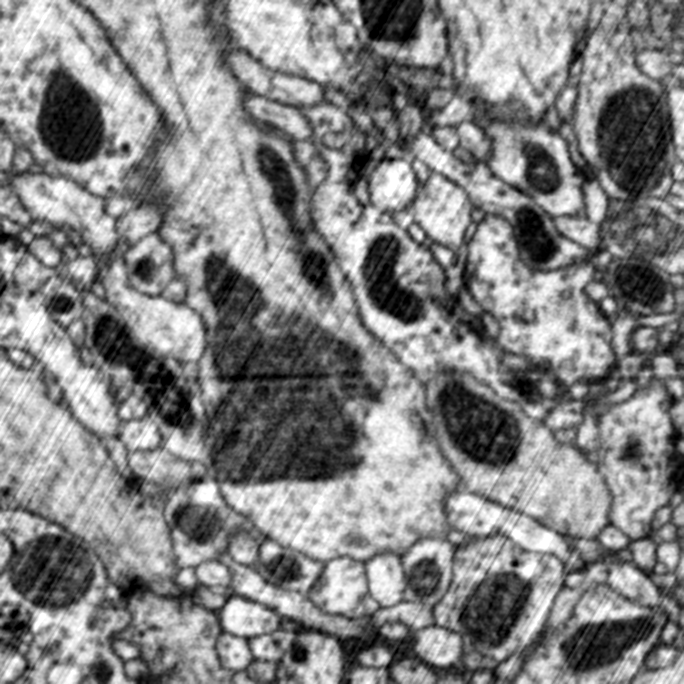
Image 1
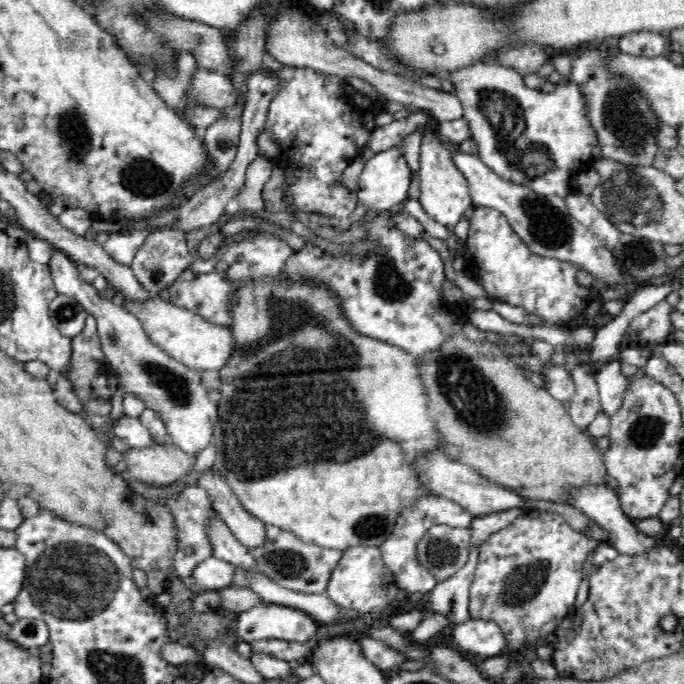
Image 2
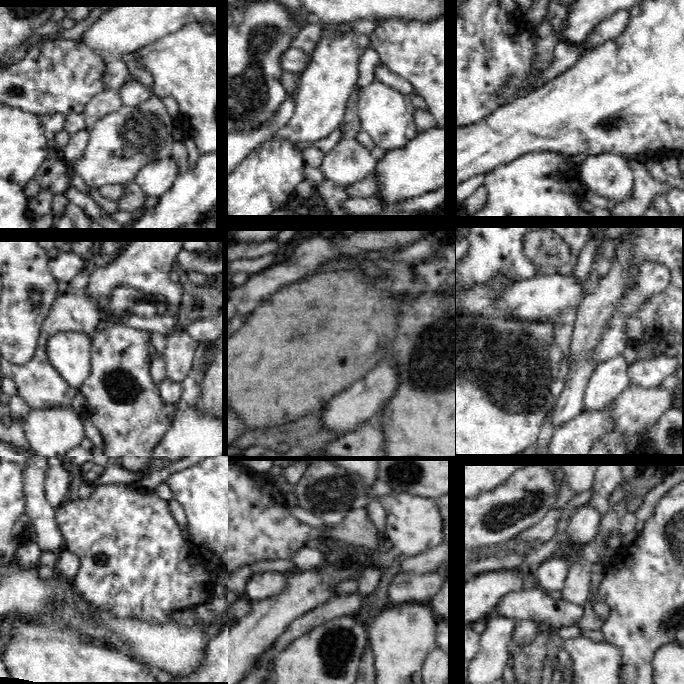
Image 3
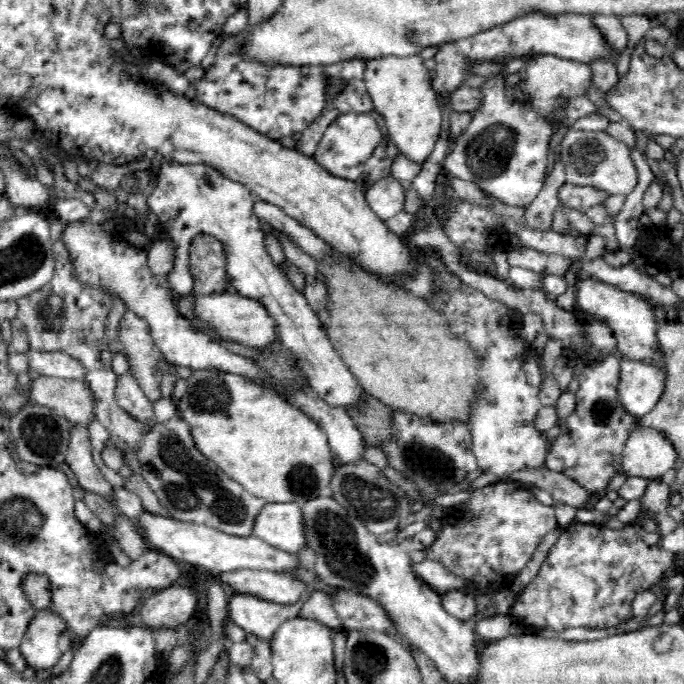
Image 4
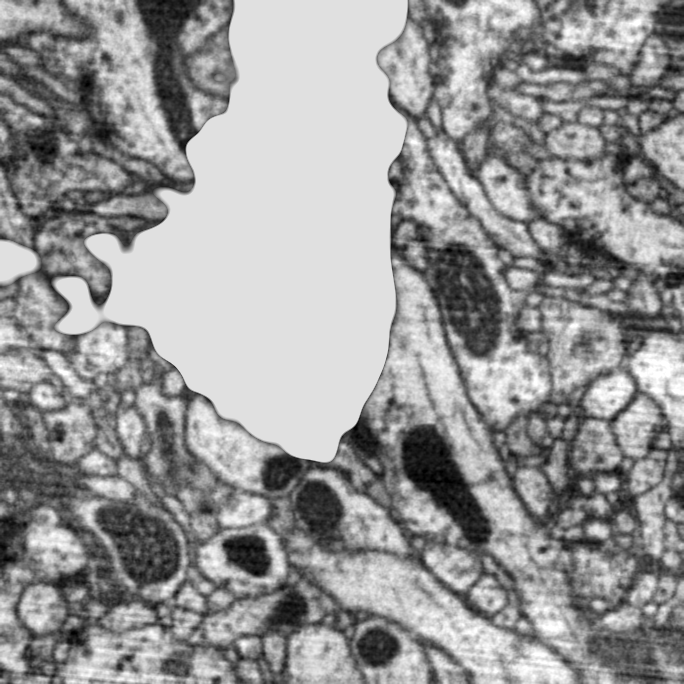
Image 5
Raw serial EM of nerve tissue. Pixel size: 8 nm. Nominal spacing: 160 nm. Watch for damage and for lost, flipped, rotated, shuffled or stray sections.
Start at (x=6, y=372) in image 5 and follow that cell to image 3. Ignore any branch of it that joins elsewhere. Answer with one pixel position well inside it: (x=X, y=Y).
(x=635, y=409)

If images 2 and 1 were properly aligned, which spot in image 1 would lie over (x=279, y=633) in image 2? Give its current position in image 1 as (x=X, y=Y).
(x=254, y=632)

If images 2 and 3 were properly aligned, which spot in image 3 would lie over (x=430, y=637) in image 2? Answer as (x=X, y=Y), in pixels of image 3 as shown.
(x=331, y=587)

